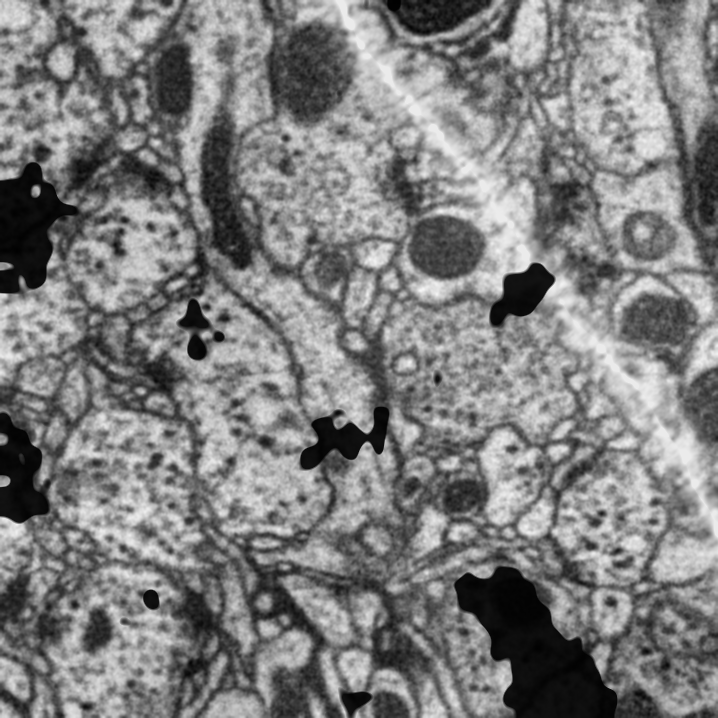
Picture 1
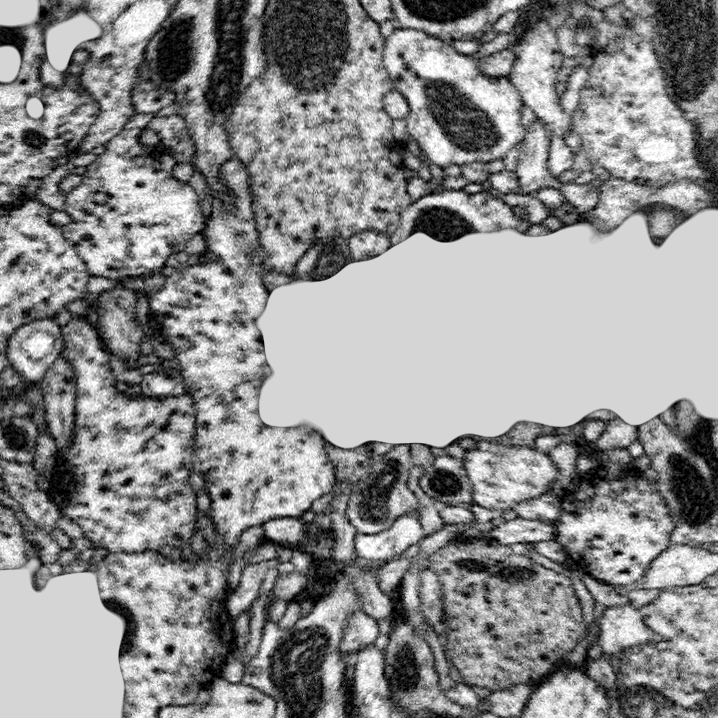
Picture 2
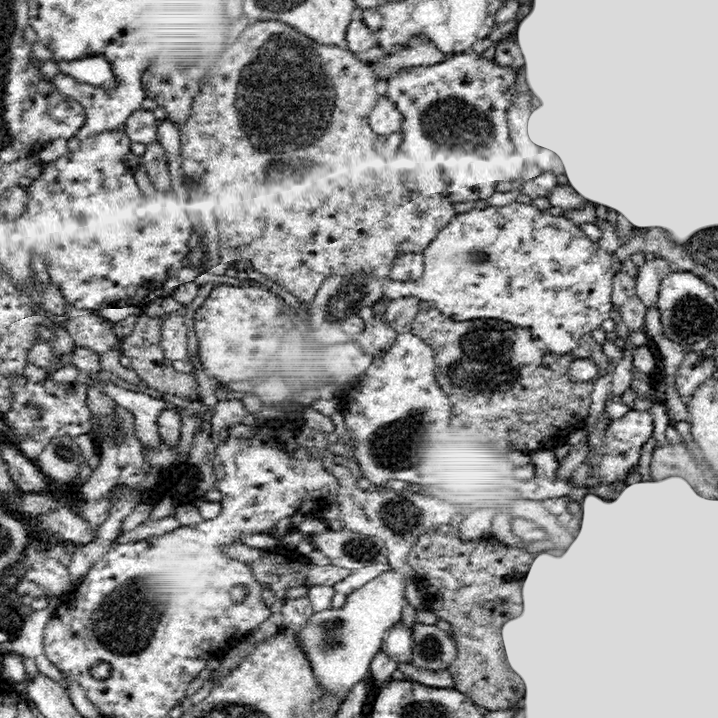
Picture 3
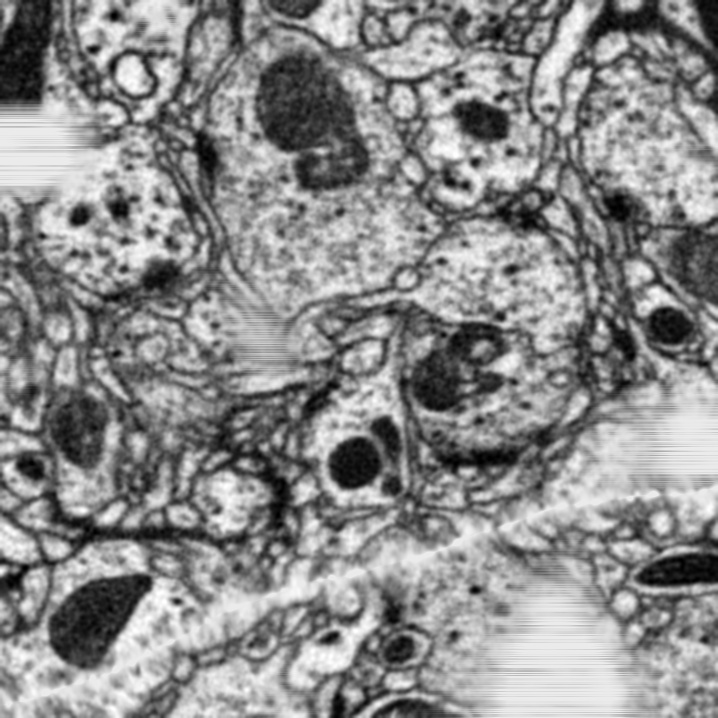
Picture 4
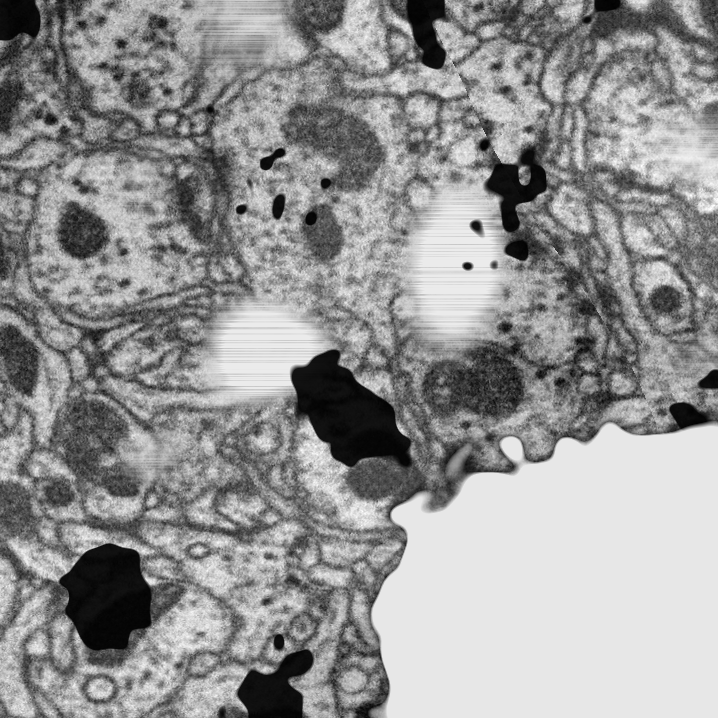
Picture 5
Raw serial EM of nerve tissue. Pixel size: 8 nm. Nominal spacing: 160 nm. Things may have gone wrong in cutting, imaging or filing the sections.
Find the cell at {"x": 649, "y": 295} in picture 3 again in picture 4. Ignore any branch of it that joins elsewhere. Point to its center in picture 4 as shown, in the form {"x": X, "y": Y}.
{"x": 637, "y": 269}

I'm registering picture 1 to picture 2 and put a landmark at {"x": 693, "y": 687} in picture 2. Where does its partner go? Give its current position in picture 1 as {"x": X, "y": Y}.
{"x": 687, "y": 692}

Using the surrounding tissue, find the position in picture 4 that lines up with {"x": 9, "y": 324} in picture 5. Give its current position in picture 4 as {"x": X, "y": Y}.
{"x": 7, "y": 294}

